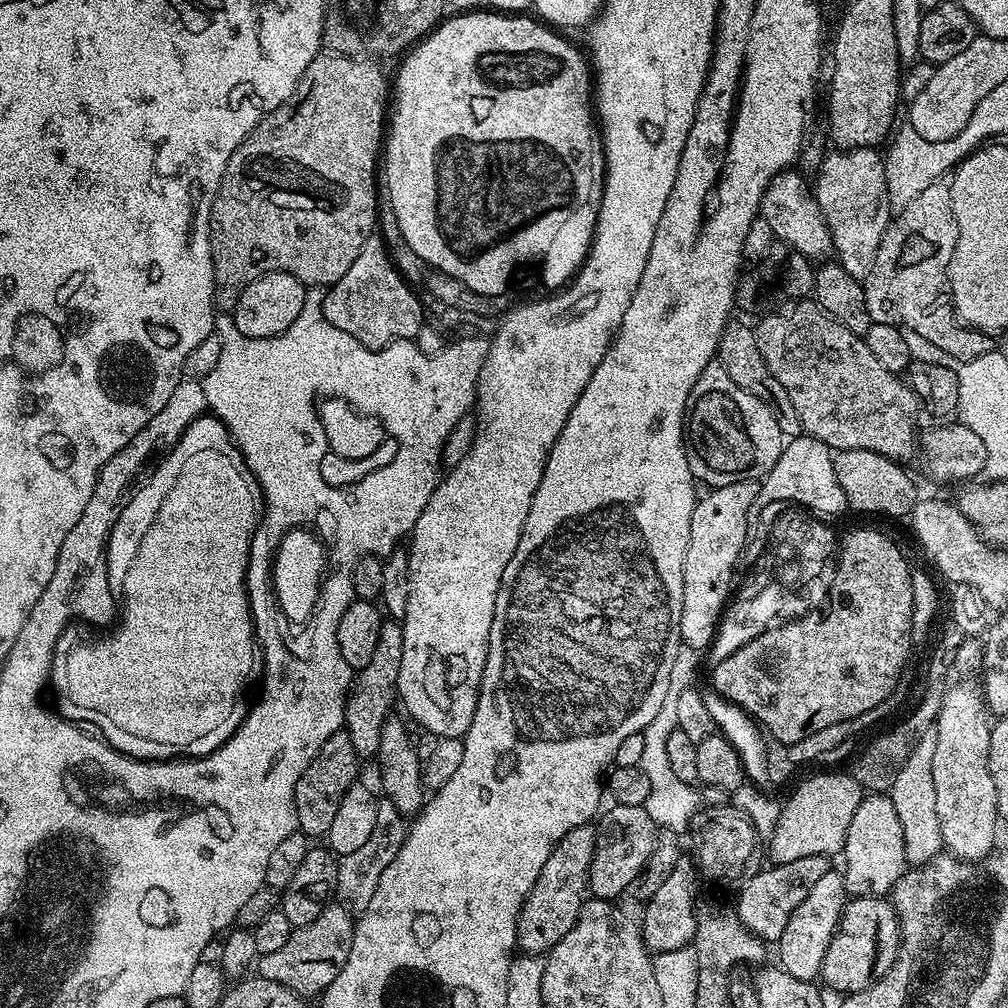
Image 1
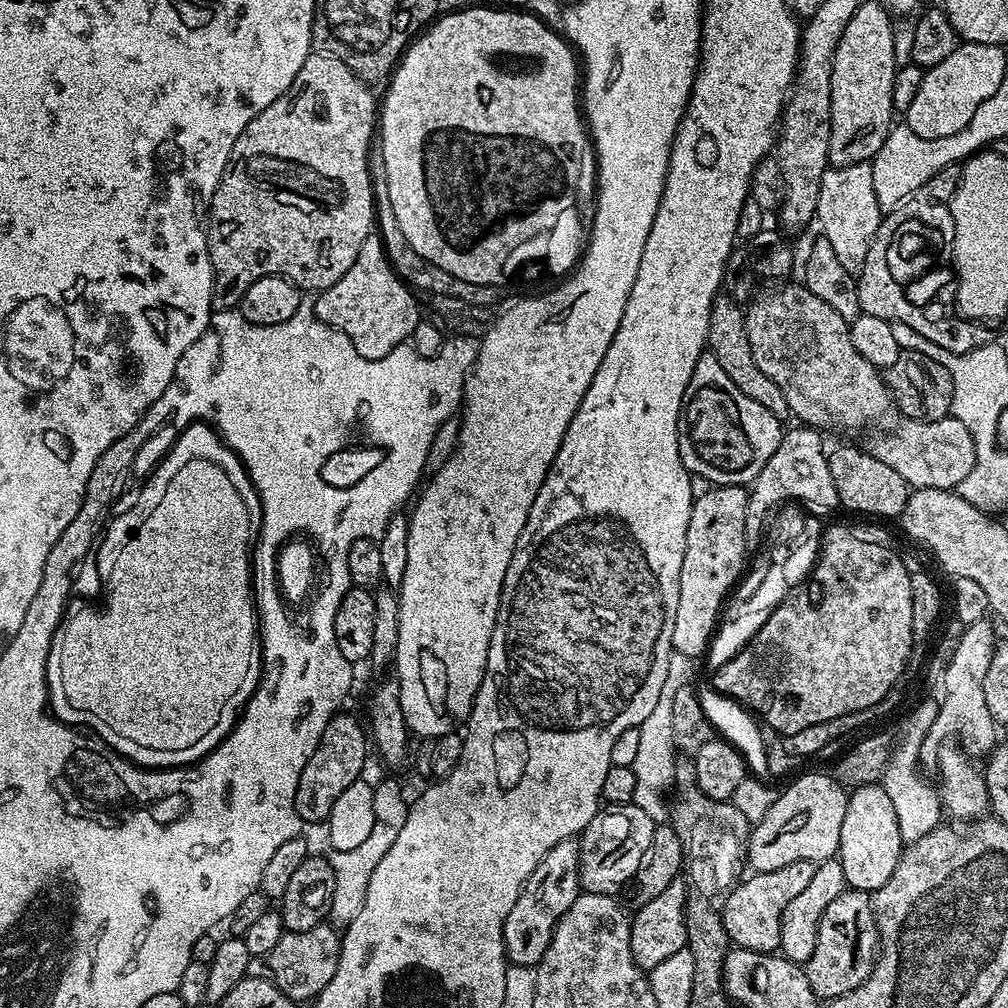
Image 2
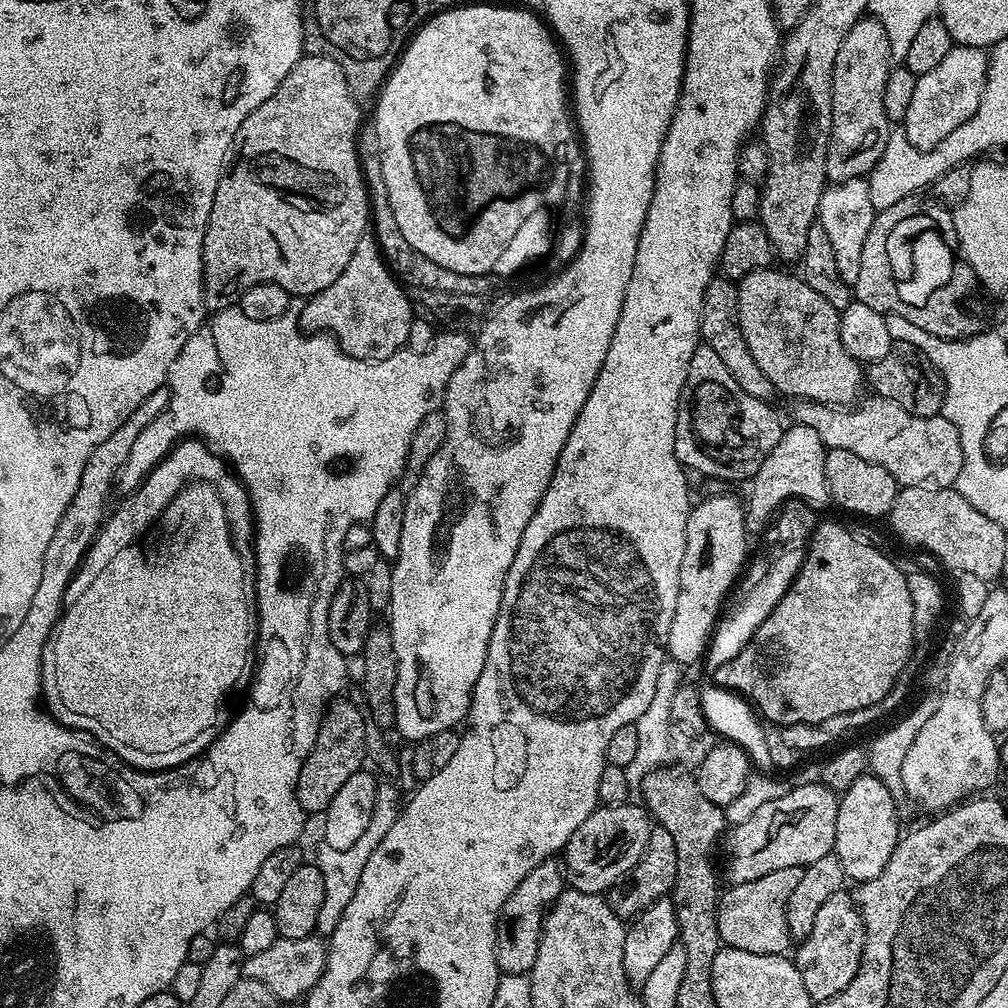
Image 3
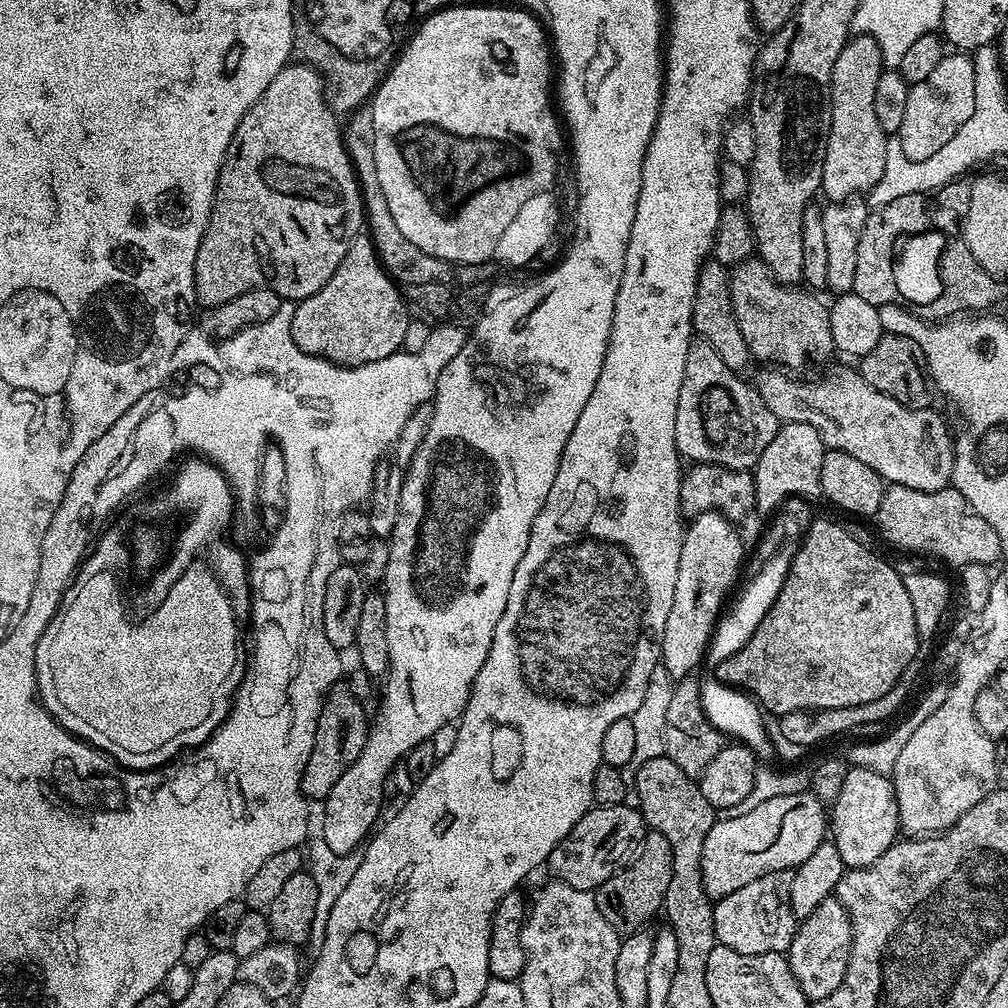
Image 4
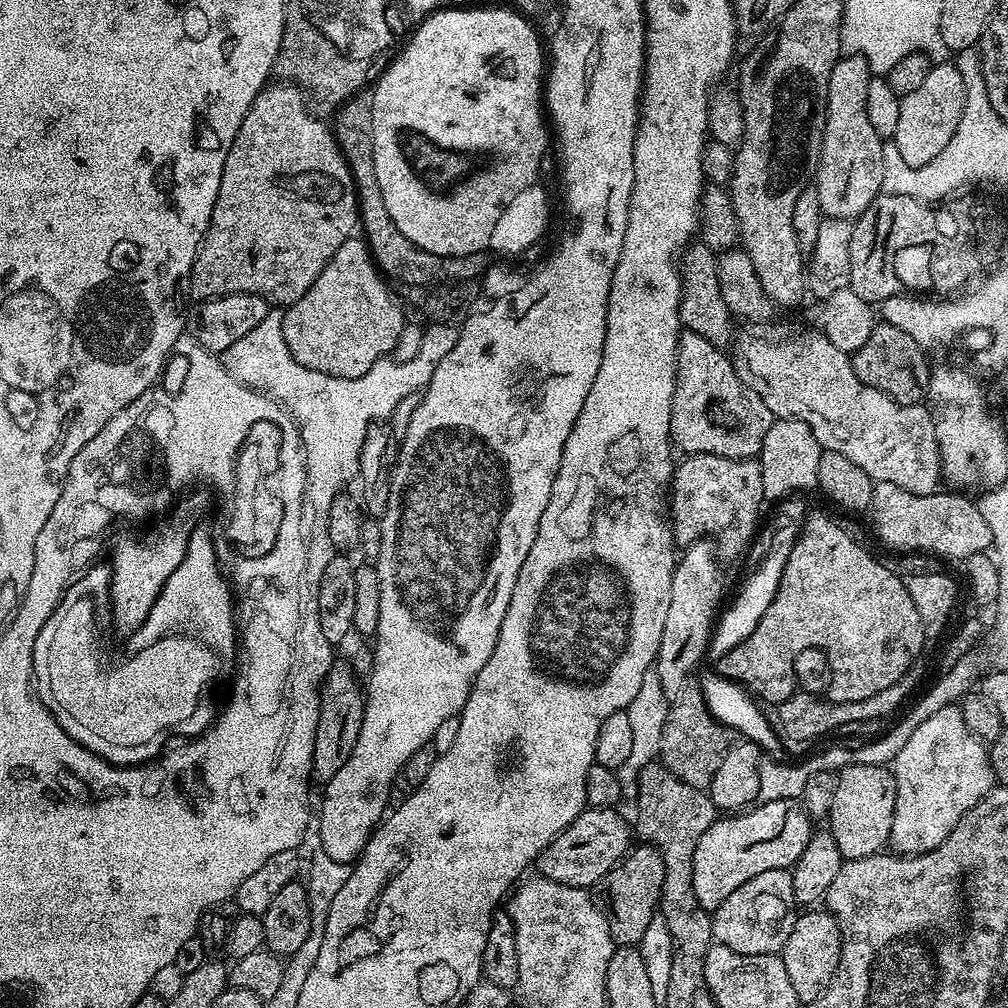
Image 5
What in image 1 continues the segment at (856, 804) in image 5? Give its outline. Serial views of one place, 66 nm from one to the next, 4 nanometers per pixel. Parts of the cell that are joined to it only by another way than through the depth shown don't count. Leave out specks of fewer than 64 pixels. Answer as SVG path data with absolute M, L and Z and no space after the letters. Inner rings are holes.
M868 794L863 802L854 810L854 818L850 818L850 830L846 834L844 851L842 853L842 871L844 874L844 889L849 897L879 896L887 897L892 888L906 871L906 846L902 838L902 822L898 822L898 810L894 810L894 802L888 794Z

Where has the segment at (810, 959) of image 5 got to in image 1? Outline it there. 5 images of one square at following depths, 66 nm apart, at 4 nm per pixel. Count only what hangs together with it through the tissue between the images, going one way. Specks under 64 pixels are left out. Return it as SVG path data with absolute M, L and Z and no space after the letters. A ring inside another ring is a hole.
M857 896L849 899L844 906L844 912L840 915L840 921L836 927L834 938L830 938L830 946L826 946L826 956L822 958L822 970L819 979L827 987L841 994L861 992L874 982L878 982L891 970L896 955L900 949L900 922L896 918L896 909L887 899L879 896Z

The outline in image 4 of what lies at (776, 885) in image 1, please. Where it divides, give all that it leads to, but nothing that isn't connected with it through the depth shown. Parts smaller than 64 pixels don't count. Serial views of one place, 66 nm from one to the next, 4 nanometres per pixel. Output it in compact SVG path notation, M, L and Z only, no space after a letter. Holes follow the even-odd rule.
M791 868L762 874L754 882L746 882L734 894L726 894L712 906L716 942L738 950L738 954L787 953L798 927L798 917L790 906L790 882L794 882Z

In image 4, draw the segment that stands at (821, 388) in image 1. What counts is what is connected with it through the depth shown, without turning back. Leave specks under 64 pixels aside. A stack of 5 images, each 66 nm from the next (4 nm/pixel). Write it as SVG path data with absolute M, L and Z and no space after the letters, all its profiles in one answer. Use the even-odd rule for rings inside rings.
M749 258L735 265L730 272L730 302L734 306L734 318L738 318L738 330L746 338L751 359L765 360L765 365L779 366L784 370L804 368L808 363L820 364L834 356L830 334L829 305L819 300L817 293L800 286L782 284L776 280L771 268L759 258Z

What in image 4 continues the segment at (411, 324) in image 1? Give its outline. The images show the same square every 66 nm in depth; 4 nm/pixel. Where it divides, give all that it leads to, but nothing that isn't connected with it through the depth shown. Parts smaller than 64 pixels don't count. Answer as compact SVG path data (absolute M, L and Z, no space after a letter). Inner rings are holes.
M361 234L354 238L346 258L334 270L330 282L318 290L318 294L310 294L310 298L299 301L290 322L291 343L300 347L305 356L320 356L333 366L341 366L344 370L352 368L363 369L379 359L393 356L404 347L406 326L410 319L408 305L404 303L401 289L395 280L384 271L380 259L376 257L376 248L371 236Z

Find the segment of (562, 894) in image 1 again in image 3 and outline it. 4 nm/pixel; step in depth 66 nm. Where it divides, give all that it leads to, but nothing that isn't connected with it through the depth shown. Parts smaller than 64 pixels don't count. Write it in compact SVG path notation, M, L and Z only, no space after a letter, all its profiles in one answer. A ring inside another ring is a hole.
M556 858L544 860L518 886L514 886L514 894L506 898L502 910L496 919L496 941L494 942L494 958L498 962L501 973L509 976L518 974L528 976L534 966L534 958L538 958L538 942L540 928L544 924L544 916L554 901L563 894L566 877L561 861Z

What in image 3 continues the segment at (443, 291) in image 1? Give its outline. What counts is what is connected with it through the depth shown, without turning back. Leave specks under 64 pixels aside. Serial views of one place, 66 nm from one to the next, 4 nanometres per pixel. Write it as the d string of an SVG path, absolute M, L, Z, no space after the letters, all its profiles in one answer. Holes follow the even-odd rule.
M368 122L356 135L356 153L360 155L360 169L364 172L364 183L368 190L370 205L370 228L380 247L380 254L388 265L389 272L409 289L425 288L426 290L450 290L454 294L474 294L481 298L498 283L495 275L471 276L470 274L454 274L454 270L446 270L446 266L438 266L438 262L430 262L398 230L398 222L394 222L394 210L390 210L390 194L386 194L386 178L382 178L382 154L378 150L378 134L375 123Z

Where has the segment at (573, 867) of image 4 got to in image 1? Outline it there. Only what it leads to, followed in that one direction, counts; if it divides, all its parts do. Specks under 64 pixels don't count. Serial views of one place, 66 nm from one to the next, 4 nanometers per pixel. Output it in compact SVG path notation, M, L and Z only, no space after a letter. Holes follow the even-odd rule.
M613 803L611 807L608 813L605 811L599 817L600 824L596 828L594 858L588 871L588 892L597 900L615 901L616 896L622 895L639 876L641 879L647 869L658 829L642 806Z

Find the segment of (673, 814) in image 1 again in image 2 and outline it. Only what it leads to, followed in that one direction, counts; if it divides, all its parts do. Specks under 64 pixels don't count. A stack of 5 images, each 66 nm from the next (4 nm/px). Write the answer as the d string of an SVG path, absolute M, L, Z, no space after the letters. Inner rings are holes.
M673 650L670 654L670 666L666 666L666 682L662 682L662 694L658 694L658 702L646 718L646 722L640 724L638 734L638 754L634 757L632 769L636 775L633 804L637 804L650 818L657 822L669 819L670 808L664 805L664 795L673 787L675 778L675 766L678 759L678 749L674 742L674 694L682 690L693 679L693 657Z

